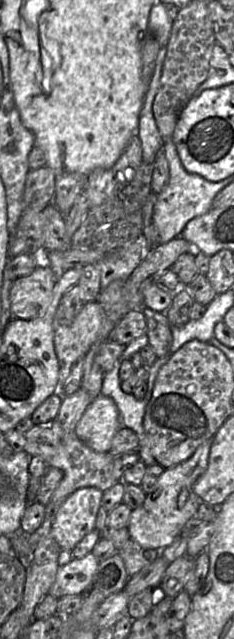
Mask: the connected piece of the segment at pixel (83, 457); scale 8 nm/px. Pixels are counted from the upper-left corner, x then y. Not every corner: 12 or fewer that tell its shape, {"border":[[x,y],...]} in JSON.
{"border":[[55,419],[34,424],[25,452],[63,478],[42,525],[25,533],[35,550],[76,490],[106,491],[117,482],[114,456],[96,452]]}

